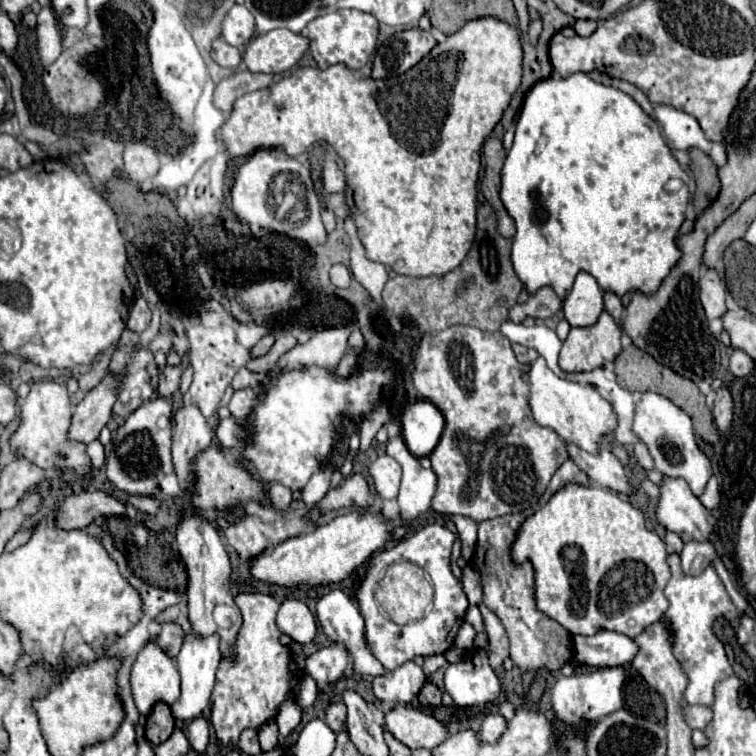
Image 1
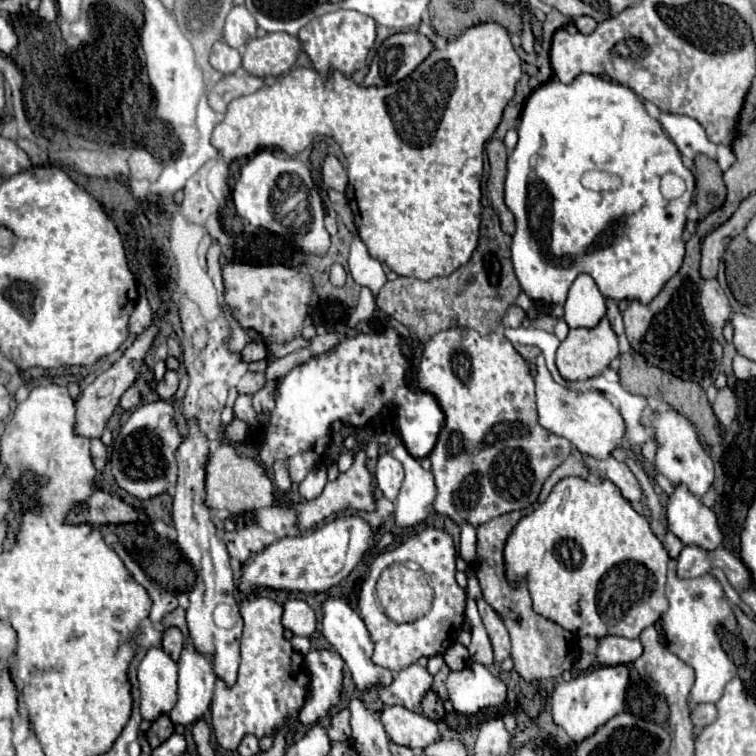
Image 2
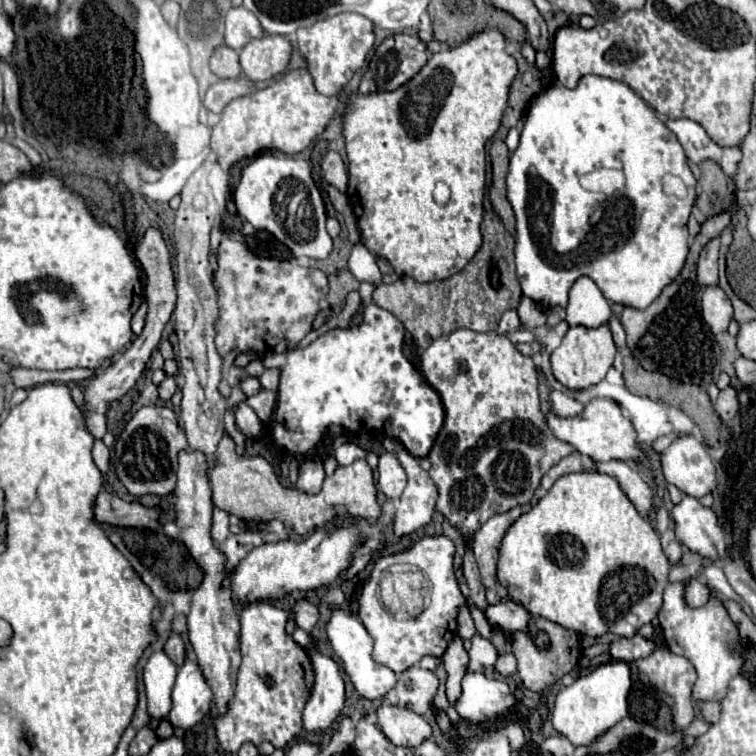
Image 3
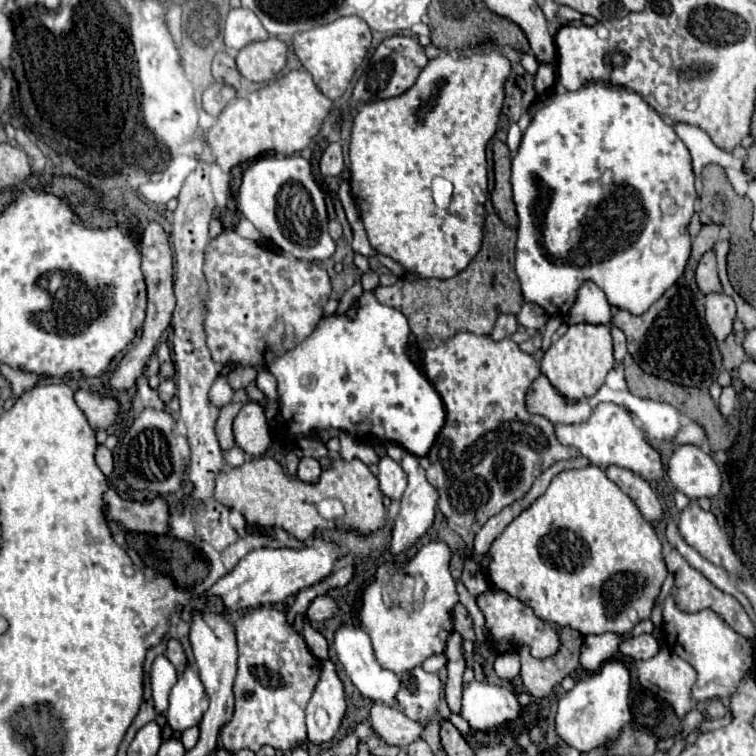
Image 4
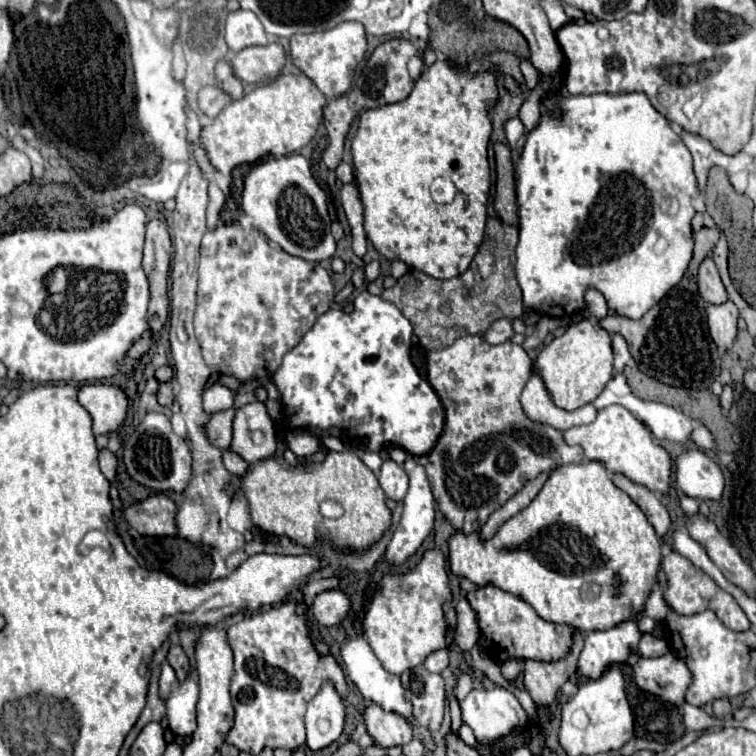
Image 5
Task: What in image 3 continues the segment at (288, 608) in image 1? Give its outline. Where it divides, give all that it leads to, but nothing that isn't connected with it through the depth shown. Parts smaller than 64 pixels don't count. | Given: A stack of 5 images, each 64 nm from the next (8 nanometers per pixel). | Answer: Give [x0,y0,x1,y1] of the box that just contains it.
[294,600,320,632]

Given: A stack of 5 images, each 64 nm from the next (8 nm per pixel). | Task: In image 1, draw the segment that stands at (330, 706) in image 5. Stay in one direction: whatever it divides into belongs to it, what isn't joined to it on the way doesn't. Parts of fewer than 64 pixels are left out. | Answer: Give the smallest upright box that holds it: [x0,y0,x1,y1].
[306,644,350,694]

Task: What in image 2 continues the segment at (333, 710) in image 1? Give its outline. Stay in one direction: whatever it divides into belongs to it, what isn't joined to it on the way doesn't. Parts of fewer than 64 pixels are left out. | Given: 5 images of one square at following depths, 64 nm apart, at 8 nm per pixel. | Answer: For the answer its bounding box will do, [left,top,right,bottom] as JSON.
[328,710,352,742]

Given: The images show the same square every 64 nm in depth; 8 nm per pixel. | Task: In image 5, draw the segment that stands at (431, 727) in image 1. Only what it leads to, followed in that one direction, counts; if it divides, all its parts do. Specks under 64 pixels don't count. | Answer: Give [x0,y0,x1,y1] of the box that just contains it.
[362,704,414,748]

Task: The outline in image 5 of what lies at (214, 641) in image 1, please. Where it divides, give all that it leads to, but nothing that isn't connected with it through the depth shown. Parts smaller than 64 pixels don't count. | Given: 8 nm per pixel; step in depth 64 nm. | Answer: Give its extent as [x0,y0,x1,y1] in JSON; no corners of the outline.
[166,676,198,736]

